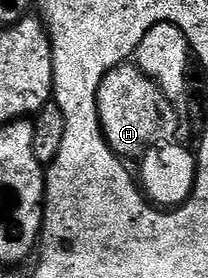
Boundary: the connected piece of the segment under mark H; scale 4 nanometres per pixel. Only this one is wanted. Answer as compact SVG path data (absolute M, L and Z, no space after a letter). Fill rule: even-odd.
M132 61L121 63L113 71L106 73L104 80L97 82L97 91L93 94L91 105L96 108L96 129L105 140L108 155L121 163L122 168L128 166L128 155L144 155L150 147L176 147L182 142L182 136L179 135L180 119L176 116L177 104L168 100L159 85Z

